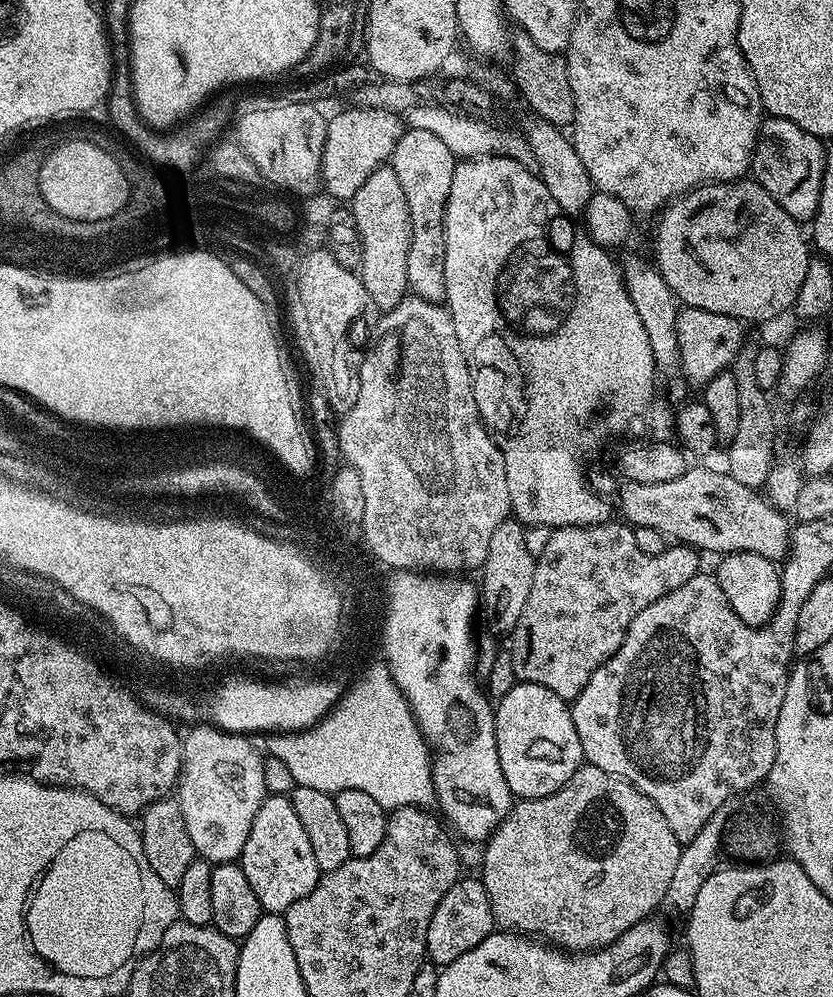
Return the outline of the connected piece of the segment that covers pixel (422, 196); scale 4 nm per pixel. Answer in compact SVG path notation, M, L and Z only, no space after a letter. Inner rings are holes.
M409 127L398 138L398 146L394 146L390 161L410 210L410 254L406 254L408 290L411 295L435 304L445 303L444 211L457 163L458 158L442 138L430 134L430 130L414 127Z

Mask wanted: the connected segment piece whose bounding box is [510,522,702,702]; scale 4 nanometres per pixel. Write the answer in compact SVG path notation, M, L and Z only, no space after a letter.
M619 523L566 526L565 528L557 528L550 534L550 542L546 542L546 550L542 550L542 554L536 557L534 582L530 585L530 598L526 598L526 607L522 610L522 618L518 618L515 630L510 633L512 672L516 675L517 681L546 686L546 690L554 690L554 694L558 694L558 698L562 698L566 702L575 700L578 694L582 694L582 686L586 686L586 682L590 682L590 674L594 674L594 670L598 670L598 666L602 666L602 662L606 662L618 650L618 646L622 646L630 622L634 622L634 618L638 614L642 614L642 610L646 610L646 606L658 602L658 598L670 594L670 590L674 590L678 586L686 586L686 582L690 582L690 578L701 575L700 559L702 556L697 549L676 542L666 547L660 554L646 554L642 550L638 550L637 543L634 542L633 529L627 523Z

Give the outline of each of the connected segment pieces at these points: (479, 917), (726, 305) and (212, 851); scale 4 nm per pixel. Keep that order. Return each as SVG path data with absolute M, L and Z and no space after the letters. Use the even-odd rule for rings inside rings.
M475 879L456 880L454 886L450 886L446 894L442 894L442 902L438 902L434 918L430 918L430 930L426 930L426 956L433 965L443 966L462 958L466 950L474 950L478 942L482 942L494 931L490 898L484 889L483 879Z
M741 178L739 180L725 180L723 182L709 182L701 184L699 188L691 188L689 192L684 192L671 201L659 213L660 221L656 224L656 256L654 255L654 263L660 269L662 278L670 286L673 296L681 305L697 308L698 310L710 310L714 314L726 314L730 318L741 322L749 322L748 320L772 320L775 316L780 316L784 311L791 309L798 298L798 290L802 290L802 281L806 278L806 266L810 259L810 244L800 233L801 225L794 218L790 218L790 214L786 214L786 210L782 210L782 206L778 206L778 202L774 202L774 198L770 198L770 194L766 194L766 190L761 184L757 184L751 178Z
M197 723L195 726L189 727L186 735L182 740L182 759L180 761L180 779L178 787L174 792L174 799L182 810L182 822L186 822L186 834L190 834L190 842L194 846L197 857L208 861L209 864L215 866L218 864L230 864L239 861L242 850L246 846L246 838L250 838L250 826L254 822L254 814L258 814L258 810L262 806L266 791L264 789L264 759L259 750L251 744L247 735L240 735L236 732L225 732L223 729L213 726L211 723Z

